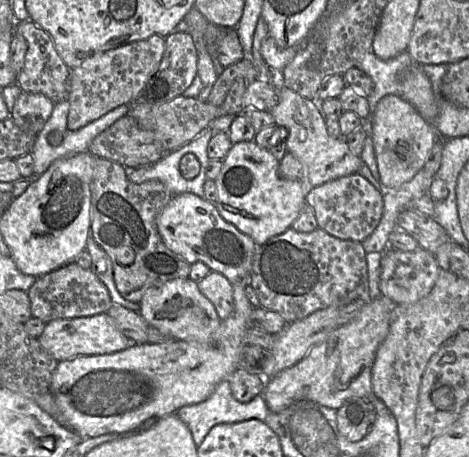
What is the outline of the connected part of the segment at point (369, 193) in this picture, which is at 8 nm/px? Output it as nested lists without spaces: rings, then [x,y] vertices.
[[[358,173],[311,188],[306,195],[306,203],[315,214],[318,228],[336,238],[357,242],[362,242],[375,230],[383,212],[382,194]]]

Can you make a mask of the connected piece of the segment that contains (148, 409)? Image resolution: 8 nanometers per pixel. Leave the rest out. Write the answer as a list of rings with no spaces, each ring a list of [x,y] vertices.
[[[232,285],[234,310],[221,321],[218,329],[207,341],[135,343],[115,353],[76,356],[59,361],[53,372],[51,391],[64,419],[74,432],[83,438],[108,433],[124,433],[135,430],[151,416],[162,418],[176,413],[183,406],[197,404],[208,399],[217,385],[224,379],[230,379],[230,376],[239,368],[240,353],[245,346],[244,336],[250,328],[250,317],[254,310],[245,294],[246,285]]]

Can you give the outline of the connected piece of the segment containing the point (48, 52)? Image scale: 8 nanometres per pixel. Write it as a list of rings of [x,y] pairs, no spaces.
[[[31,19],[15,21],[15,32],[21,34],[27,42],[24,66],[17,77],[16,83],[22,91],[42,93],[53,102],[64,100],[65,88],[67,88],[67,82],[70,80],[71,69],[58,54],[50,34]]]

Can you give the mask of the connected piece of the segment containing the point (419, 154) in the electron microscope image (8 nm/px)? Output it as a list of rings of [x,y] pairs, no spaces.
[[[395,94],[382,97],[372,117],[372,139],[379,171],[379,183],[397,189],[420,172],[427,157],[439,138],[434,126],[424,120],[416,109],[404,98]]]

